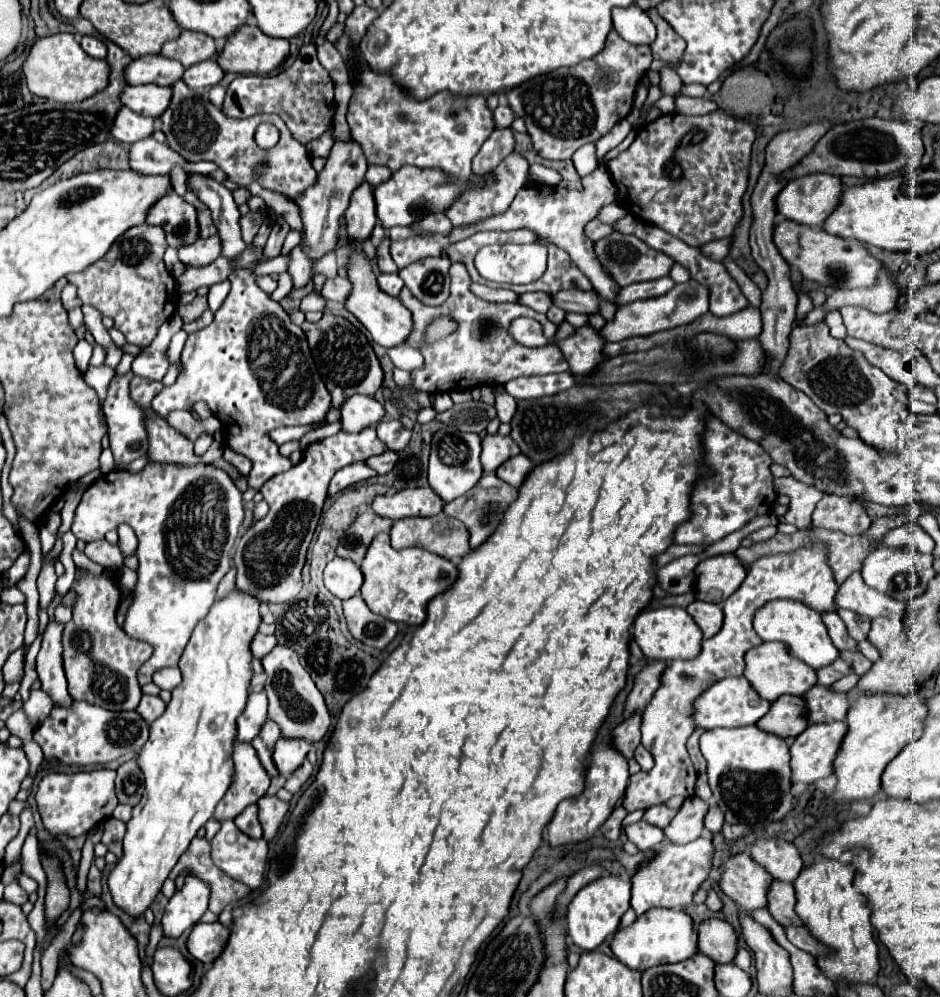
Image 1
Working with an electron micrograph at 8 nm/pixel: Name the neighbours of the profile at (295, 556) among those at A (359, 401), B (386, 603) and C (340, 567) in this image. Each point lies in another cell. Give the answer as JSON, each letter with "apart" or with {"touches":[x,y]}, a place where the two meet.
{"A":{"touches":[359,431]},"B":"apart","C":"apart"}

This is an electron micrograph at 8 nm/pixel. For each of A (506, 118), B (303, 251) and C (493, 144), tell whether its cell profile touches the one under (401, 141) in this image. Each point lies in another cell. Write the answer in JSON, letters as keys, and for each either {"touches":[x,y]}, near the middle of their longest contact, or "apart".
{"A":{"touches":[494,119]},"B":{"touches":[360,148]},"C":{"touches":[479,149]}}

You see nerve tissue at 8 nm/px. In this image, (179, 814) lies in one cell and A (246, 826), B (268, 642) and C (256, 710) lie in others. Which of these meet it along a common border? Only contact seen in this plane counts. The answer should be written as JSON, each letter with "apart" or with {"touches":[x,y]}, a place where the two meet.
{"A":"apart","B":{"touches":[250,643]},"C":{"touches":[239,716]}}

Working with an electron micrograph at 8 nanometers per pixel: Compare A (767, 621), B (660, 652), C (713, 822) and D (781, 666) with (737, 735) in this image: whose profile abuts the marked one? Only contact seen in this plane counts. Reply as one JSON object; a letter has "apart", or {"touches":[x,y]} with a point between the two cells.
{"A":"apart","B":"apart","C":{"touches":[720,809]},"D":"apart"}

